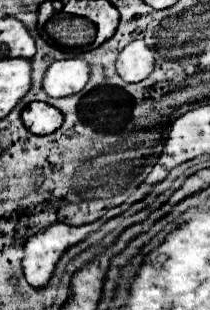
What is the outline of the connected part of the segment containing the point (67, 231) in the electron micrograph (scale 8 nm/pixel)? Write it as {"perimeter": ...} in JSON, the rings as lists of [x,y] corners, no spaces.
{"perimeter":[[[102,219],[94,223],[86,223],[80,227],[72,227],[66,223],[52,223],[50,227],[42,229],[40,233],[28,237],[22,243],[24,257],[22,257],[22,271],[26,281],[32,287],[44,287],[52,275],[54,263],[60,255],[74,243],[82,241],[88,233],[96,231],[102,225]]]}

